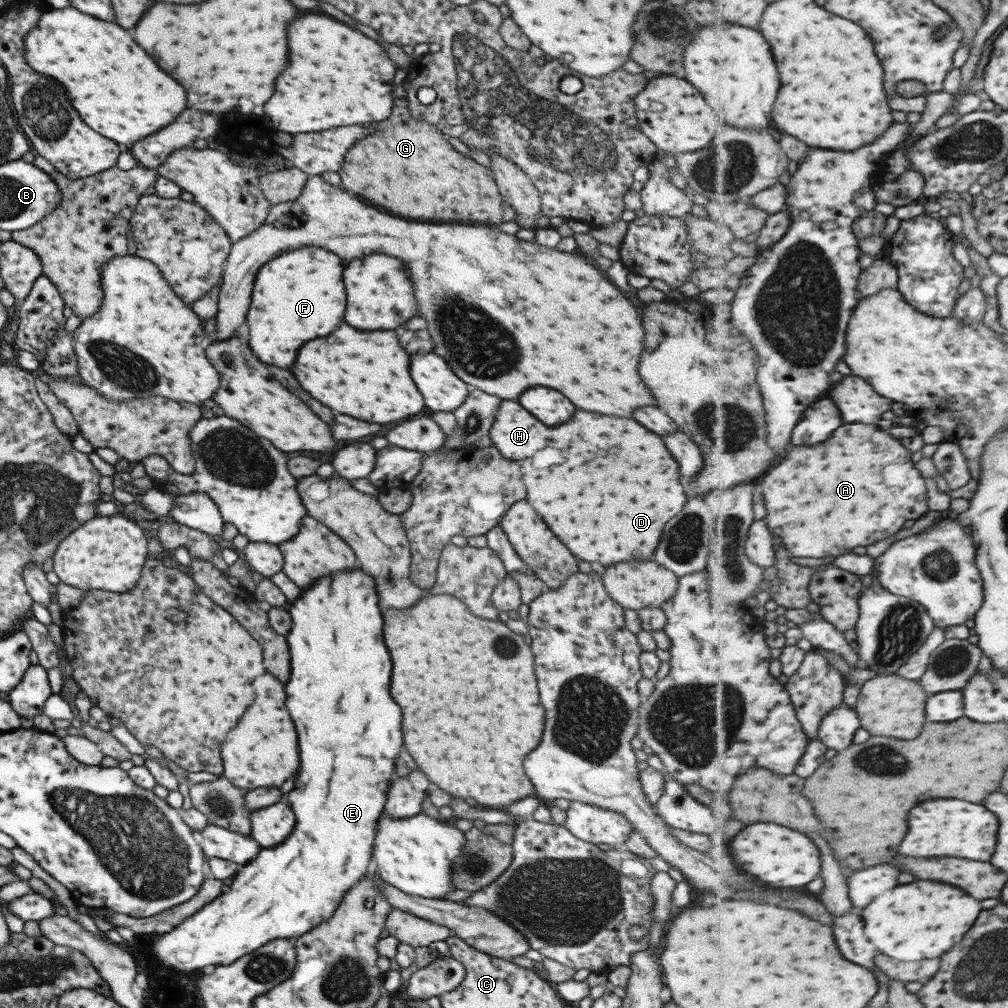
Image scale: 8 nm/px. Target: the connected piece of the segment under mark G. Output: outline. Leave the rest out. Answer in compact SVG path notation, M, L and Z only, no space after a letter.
M394 98L392 116L370 128L376 134L358 140L340 168L341 188L347 192L362 194L404 218L426 216L426 220L468 220L489 226L517 220L516 211L499 193L491 167L456 152L436 126L414 120L406 98Z

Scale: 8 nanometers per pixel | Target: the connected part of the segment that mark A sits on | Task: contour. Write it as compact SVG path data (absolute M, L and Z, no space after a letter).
M846 424L832 440L828 440L828 444L794 448L792 456L788 456L780 468L774 467L770 476L765 475L758 483L770 510L770 516L766 517L768 526L772 533L784 538L792 552L791 557L842 556L858 546L872 546L898 534L908 520L917 521L931 511L929 482L916 468L912 452L874 424Z

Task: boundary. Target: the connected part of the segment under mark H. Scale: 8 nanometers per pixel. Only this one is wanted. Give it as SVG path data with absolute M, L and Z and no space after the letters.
M500 402L496 420L490 430L492 445L508 460L522 460L534 456L548 444L548 426L536 420L518 402Z

